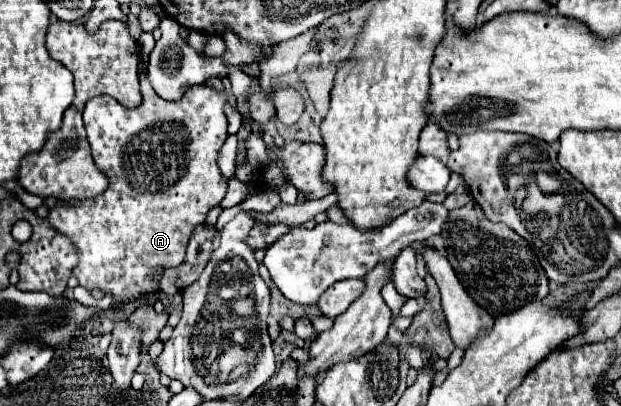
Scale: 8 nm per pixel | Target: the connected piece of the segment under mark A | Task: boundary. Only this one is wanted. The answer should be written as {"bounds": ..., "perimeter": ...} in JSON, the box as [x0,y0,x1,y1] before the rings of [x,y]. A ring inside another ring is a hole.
{"bounds":[48,75,228,309],"perimeter":[[[146,75],[140,79],[144,79],[140,80],[143,101],[138,107],[126,109],[112,97],[94,97],[84,109],[92,157],[96,167],[108,177],[108,189],[94,199],[78,201],[74,205],[56,203],[48,215],[48,221],[56,231],[78,243],[80,263],[74,277],[78,277],[80,285],[88,291],[98,289],[112,295],[112,309],[124,309],[128,303],[156,293],[158,283],[152,279],[152,271],[178,267],[184,261],[186,245],[194,229],[200,223],[206,223],[208,211],[226,195],[226,181],[220,175],[216,159],[228,137],[228,123],[222,111],[228,95],[202,85],[190,87],[178,101],[164,101],[156,95]]]}

